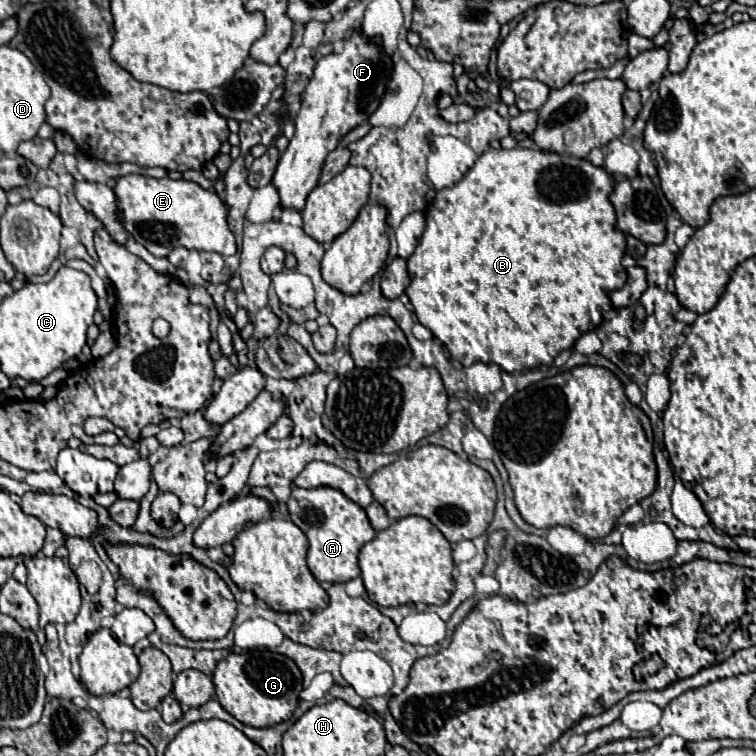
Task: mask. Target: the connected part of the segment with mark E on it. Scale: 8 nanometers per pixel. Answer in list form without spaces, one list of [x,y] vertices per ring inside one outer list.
[[[142,174],[118,178],[112,190],[118,200],[118,218],[124,230],[154,256],[168,256],[176,246],[212,250],[224,256],[236,254],[236,242],[226,224],[226,206],[214,190],[202,190],[190,180],[156,180]]]

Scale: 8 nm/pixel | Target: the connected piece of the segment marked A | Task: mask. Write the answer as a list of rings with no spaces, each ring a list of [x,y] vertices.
[[[294,488],[286,504],[292,522],[306,534],[310,542],[306,560],[310,572],[318,582],[348,582],[360,576],[358,552],[366,542],[370,542],[376,536],[364,508],[360,508],[334,488],[312,488],[312,490]]]

